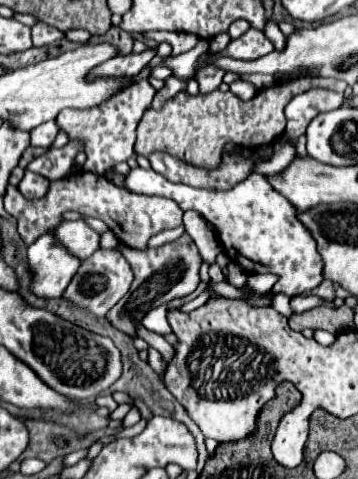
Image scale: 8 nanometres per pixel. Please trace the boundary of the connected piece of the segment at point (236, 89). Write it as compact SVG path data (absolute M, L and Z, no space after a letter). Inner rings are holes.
M235 81L235 83L231 83L229 85L229 89L237 95L237 97L241 97L241 99L251 99L255 93L257 93L257 89L251 85L251 83L247 83L247 81Z

